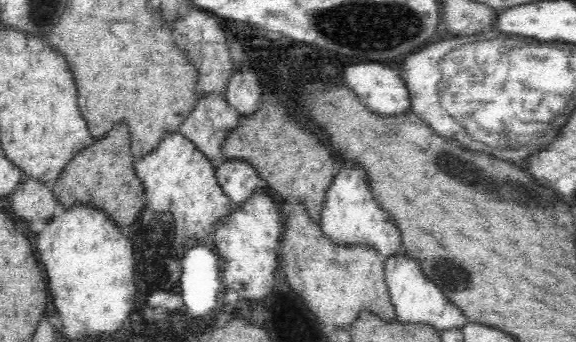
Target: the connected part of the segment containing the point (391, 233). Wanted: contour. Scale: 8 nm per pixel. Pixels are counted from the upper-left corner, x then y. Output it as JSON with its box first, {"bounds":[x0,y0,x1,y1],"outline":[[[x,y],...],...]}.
{"bounds":[320,165,401,259],"outline":[[[357,165],[355,167],[343,167],[335,181],[331,183],[329,191],[326,191],[324,206],[322,207],[322,218],[320,228],[334,244],[364,245],[364,247],[375,247],[383,259],[389,259],[393,251],[399,251],[401,247],[401,233],[399,229],[387,219],[387,213],[379,209],[377,201],[373,199],[369,185],[367,185],[367,175],[361,171]]]}

